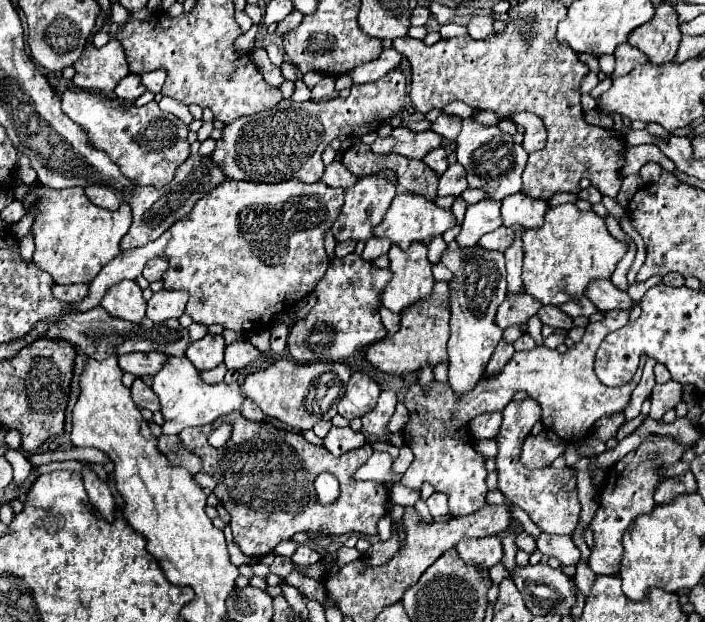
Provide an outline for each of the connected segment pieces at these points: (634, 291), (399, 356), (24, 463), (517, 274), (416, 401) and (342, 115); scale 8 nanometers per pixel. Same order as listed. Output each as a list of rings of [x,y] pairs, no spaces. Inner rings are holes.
[[[651,277],[651,279],[643,281],[643,283],[635,283],[635,285],[631,285],[627,293],[629,293],[629,297],[633,297],[633,303],[639,303],[641,297],[645,295],[645,291],[647,291],[649,287],[657,285],[657,283],[661,283],[661,277]]]
[[[435,283],[433,291],[427,299],[421,299],[401,311],[399,331],[383,337],[363,349],[365,359],[385,373],[413,373],[423,365],[435,365],[439,361],[447,361],[447,337],[449,337],[449,305],[447,305],[447,283]]]
[[[8,449],[7,453],[5,453],[5,457],[7,457],[7,461],[13,467],[13,483],[15,483],[15,487],[17,487],[17,491],[19,491],[18,499],[25,503],[26,495],[21,493],[22,484],[27,478],[27,475],[31,473],[31,465],[29,465],[29,461],[23,457],[21,453],[17,450]]]
[[[521,227],[515,233],[513,243],[505,249],[505,263],[507,263],[507,291],[509,293],[517,293],[523,289],[523,281],[521,281],[521,267],[523,267],[523,247],[521,247],[521,235],[525,233],[525,227]]]
[[[609,311],[603,321],[589,323],[585,335],[579,343],[575,343],[565,353],[535,347],[531,351],[515,351],[511,361],[497,375],[483,375],[475,389],[463,395],[455,395],[449,383],[433,381],[427,391],[421,389],[419,383],[413,383],[405,393],[405,407],[409,411],[409,421],[403,427],[403,441],[413,451],[413,463],[405,471],[401,483],[411,489],[421,489],[427,481],[449,497],[449,509],[453,515],[469,515],[479,511],[485,505],[487,485],[485,485],[485,465],[483,455],[475,451],[473,439],[469,437],[466,426],[475,417],[485,411],[501,411],[517,391],[525,391],[531,399],[535,399],[541,407],[541,423],[545,429],[555,431],[563,441],[577,443],[585,439],[592,430],[597,419],[605,415],[621,413],[635,389],[641,371],[635,379],[623,387],[611,389],[605,387],[595,371],[593,359],[595,351],[613,329],[621,329],[629,321],[629,311]]]
[[[401,67],[391,69],[385,77],[373,81],[373,83],[363,83],[363,85],[353,85],[351,93],[347,99],[335,97],[329,101],[307,101],[307,103],[297,103],[293,99],[281,99],[275,107],[263,109],[257,115],[247,115],[239,117],[233,123],[223,127],[223,135],[215,145],[215,151],[211,153],[211,161],[221,167],[223,175],[227,179],[243,179],[243,181],[255,181],[255,183],[281,183],[287,179],[299,179],[305,183],[317,183],[325,171],[325,165],[321,161],[323,149],[337,137],[361,137],[365,133],[377,131],[383,123],[399,111],[405,99],[405,73]]]

